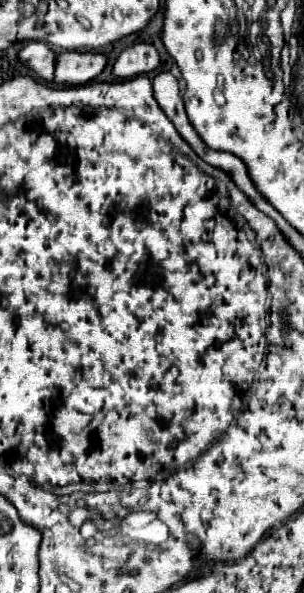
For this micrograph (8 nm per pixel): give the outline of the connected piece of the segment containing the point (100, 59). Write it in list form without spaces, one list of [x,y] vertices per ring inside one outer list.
[[[60,52],[56,58],[54,80],[60,84],[82,86],[96,78],[106,66],[106,54],[100,52]]]

